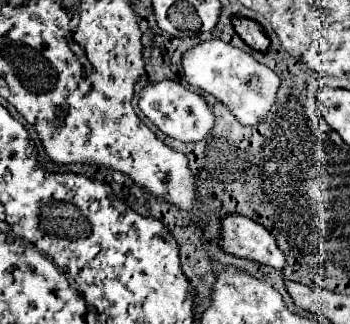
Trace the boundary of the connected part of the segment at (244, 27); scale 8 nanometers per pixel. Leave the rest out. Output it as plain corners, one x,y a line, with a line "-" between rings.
233,16
231,22
233,22
235,32
241,36
241,40
247,46
251,46
253,50
261,50
261,52
265,52
269,48
269,38
265,36
259,22
249,20
249,18
237,18
237,16

